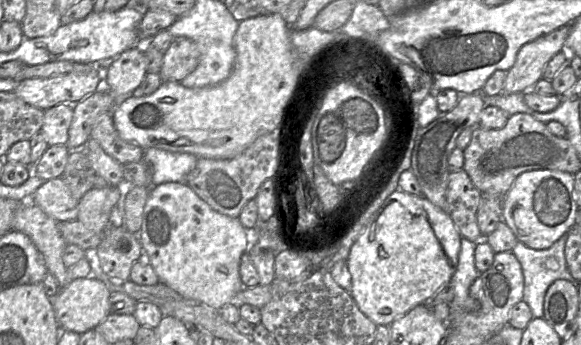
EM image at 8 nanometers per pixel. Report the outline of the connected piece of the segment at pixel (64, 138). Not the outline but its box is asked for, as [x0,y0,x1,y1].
[40,104,73,146]

